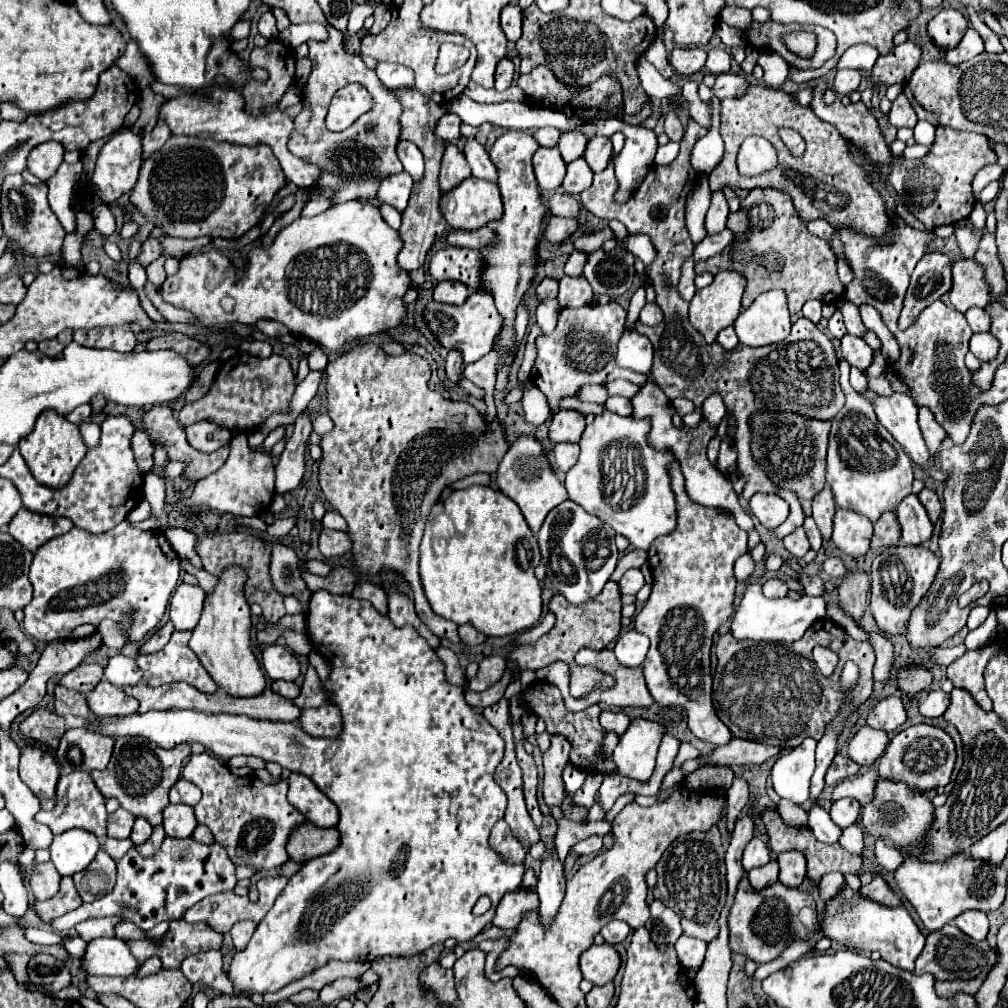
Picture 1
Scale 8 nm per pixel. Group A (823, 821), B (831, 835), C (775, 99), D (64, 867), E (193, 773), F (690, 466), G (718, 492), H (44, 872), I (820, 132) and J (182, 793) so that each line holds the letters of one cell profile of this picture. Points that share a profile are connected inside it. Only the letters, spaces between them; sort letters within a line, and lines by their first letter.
A B
C I
D
E
F G
H
J

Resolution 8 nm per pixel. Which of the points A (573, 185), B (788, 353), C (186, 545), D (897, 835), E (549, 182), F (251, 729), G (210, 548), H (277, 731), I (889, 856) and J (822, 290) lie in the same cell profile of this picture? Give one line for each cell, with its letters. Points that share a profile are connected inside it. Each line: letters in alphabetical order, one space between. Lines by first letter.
A
B
C
D
E
F H
G
I
J

